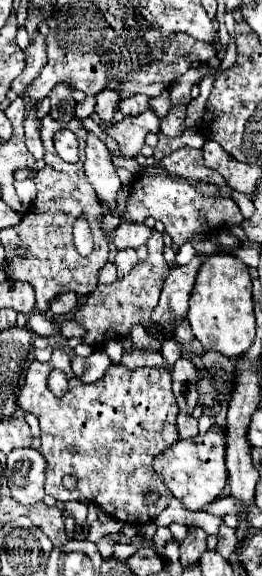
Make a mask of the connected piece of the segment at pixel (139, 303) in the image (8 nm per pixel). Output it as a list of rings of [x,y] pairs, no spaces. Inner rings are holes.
[[[154,231],[152,237],[148,239],[146,247],[148,247],[148,257],[144,261],[140,261],[126,277],[114,281],[112,285],[98,285],[98,289],[94,293],[90,293],[80,303],[80,307],[76,307],[72,317],[86,329],[86,335],[82,337],[84,343],[88,343],[96,349],[104,347],[110,341],[130,335],[134,325],[142,325],[148,331],[160,329],[156,323],[152,323],[152,311],[158,303],[164,279],[170,273],[170,265],[164,259],[162,233]]]

